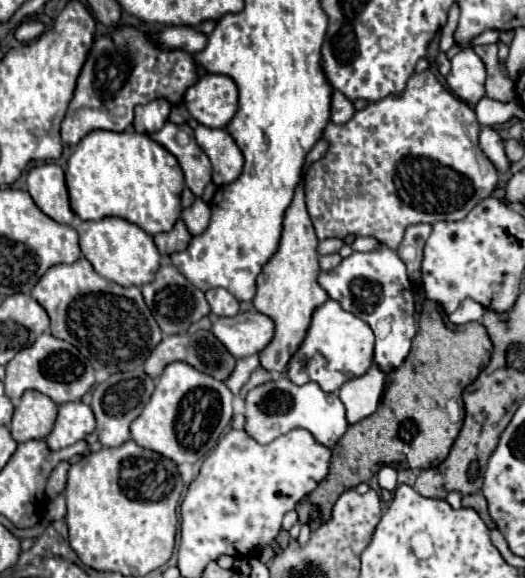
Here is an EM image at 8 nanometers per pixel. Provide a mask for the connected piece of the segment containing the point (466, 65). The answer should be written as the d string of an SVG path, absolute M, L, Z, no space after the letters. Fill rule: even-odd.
M460 50L452 60L450 74L446 76L446 82L450 90L464 100L466 104L474 106L480 98L484 98L484 82L486 82L486 66L482 58L472 50Z

